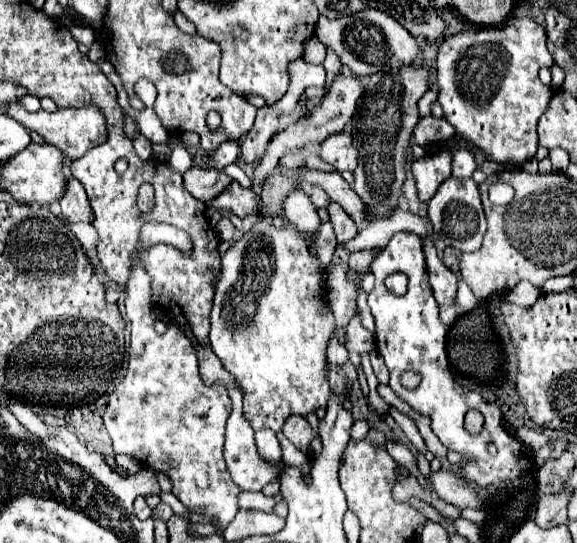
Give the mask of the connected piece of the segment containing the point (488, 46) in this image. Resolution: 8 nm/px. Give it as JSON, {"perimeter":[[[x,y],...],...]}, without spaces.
{"perimeter":[[[509,18],[507,22],[503,22],[501,26],[493,26],[493,28],[479,28],[479,30],[463,30],[463,32],[457,32],[453,36],[447,36],[445,42],[441,44],[439,48],[439,54],[437,54],[437,86],[439,86],[439,98],[437,102],[443,106],[443,112],[445,112],[445,120],[449,124],[455,126],[455,130],[471,140],[475,146],[479,146],[493,162],[497,164],[525,164],[527,160],[531,160],[537,152],[537,120],[541,118],[541,114],[545,112],[553,92],[549,86],[545,86],[541,80],[539,80],[539,68],[553,66],[553,58],[545,46],[545,28],[539,26],[535,20],[531,18]]]}

